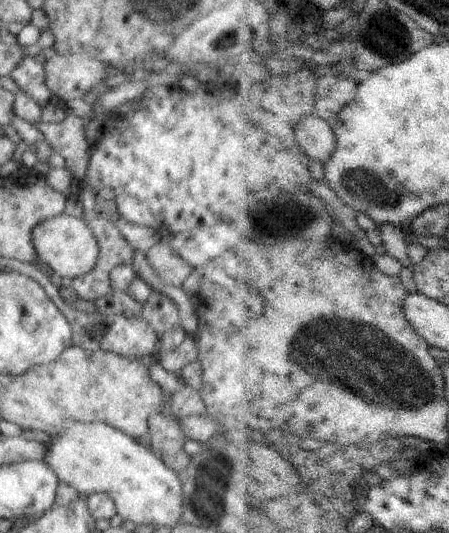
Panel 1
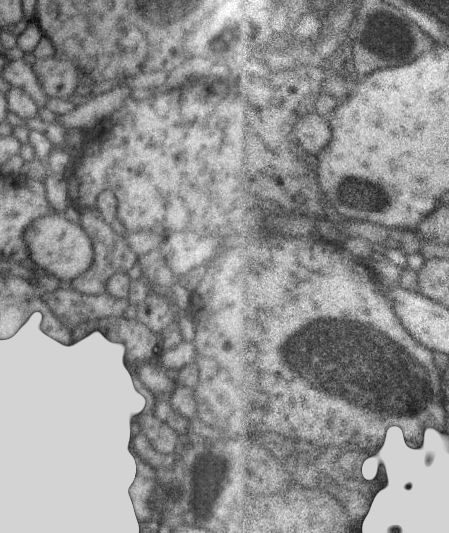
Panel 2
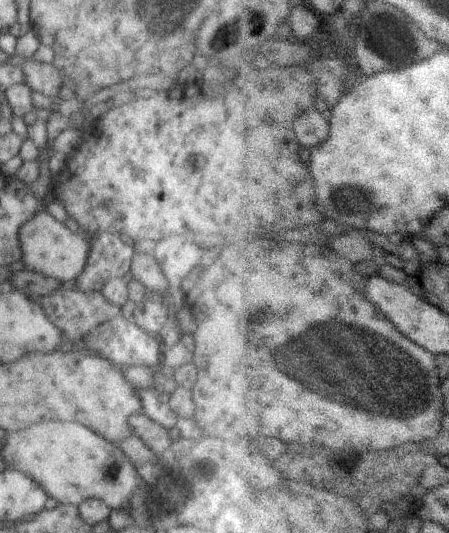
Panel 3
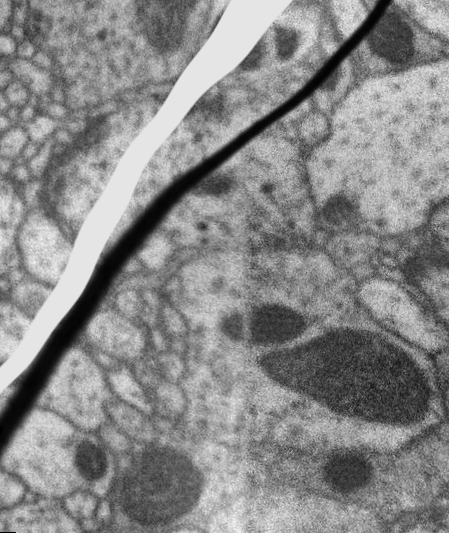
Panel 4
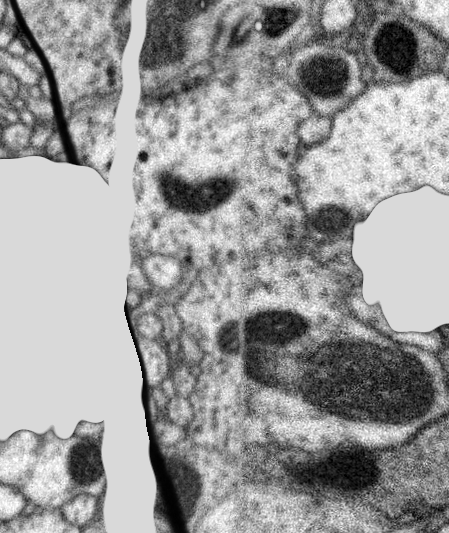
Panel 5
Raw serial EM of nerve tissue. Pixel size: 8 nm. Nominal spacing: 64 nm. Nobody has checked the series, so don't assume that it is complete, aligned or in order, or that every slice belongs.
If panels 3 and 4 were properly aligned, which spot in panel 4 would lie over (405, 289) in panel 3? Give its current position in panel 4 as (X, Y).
(400, 285)

